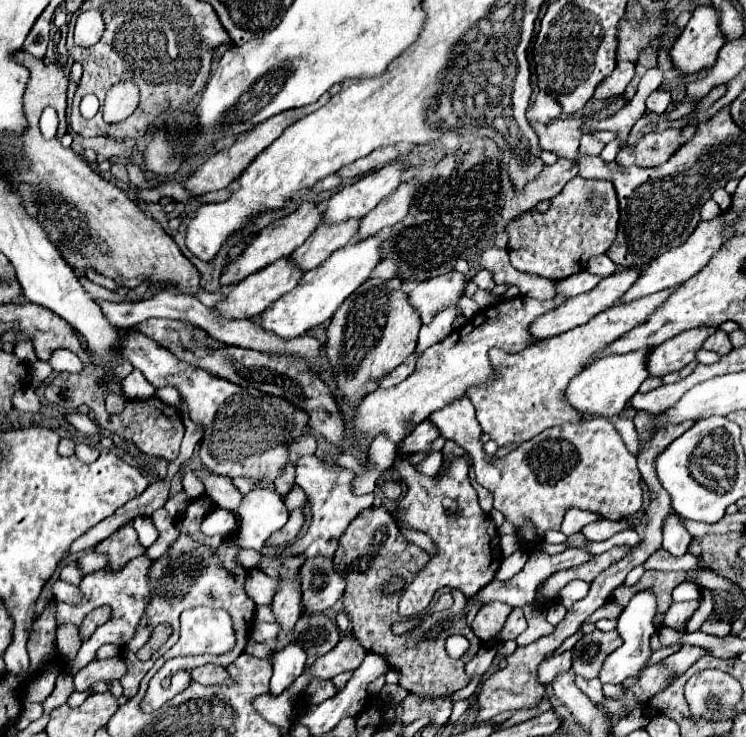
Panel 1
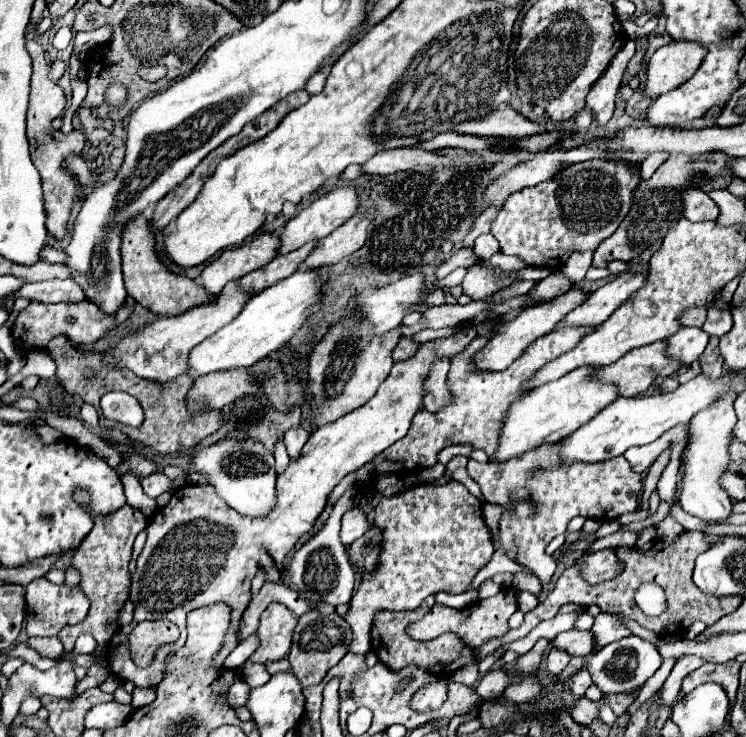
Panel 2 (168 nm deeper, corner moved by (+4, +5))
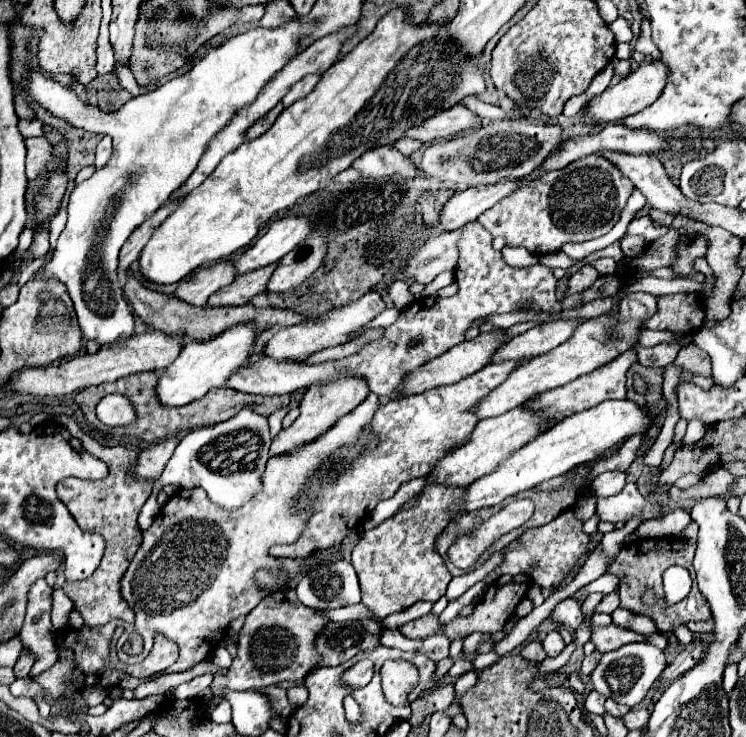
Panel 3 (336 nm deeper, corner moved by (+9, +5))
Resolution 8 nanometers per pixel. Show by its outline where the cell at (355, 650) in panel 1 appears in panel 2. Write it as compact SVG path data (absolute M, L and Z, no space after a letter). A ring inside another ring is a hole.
M454 480L442 486L420 484L402 494L382 498L376 506L374 524L384 536L380 568L360 582L344 616L354 634L346 646L350 654L371 650L370 628L376 610L416 610L426 596L440 590L460 594L470 588L474 576L494 554L492 534L482 518L482 504L464 484Z

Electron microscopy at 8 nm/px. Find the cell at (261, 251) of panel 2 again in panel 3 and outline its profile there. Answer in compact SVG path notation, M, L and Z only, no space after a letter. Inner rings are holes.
M217 262L215 266L199 268L189 278L181 280L173 296L185 300L193 306L205 306L207 298L219 288L231 284L235 278L235 270L231 262Z

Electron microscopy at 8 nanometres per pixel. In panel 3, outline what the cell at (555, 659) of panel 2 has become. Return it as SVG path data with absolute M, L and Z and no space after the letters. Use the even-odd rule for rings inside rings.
M551 630L551 632L545 636L545 640L543 640L543 648L545 648L545 652L547 652L551 658L555 658L555 656L559 656L559 654L563 652L565 642L563 642L563 638L561 638L561 634L559 634L557 630Z

